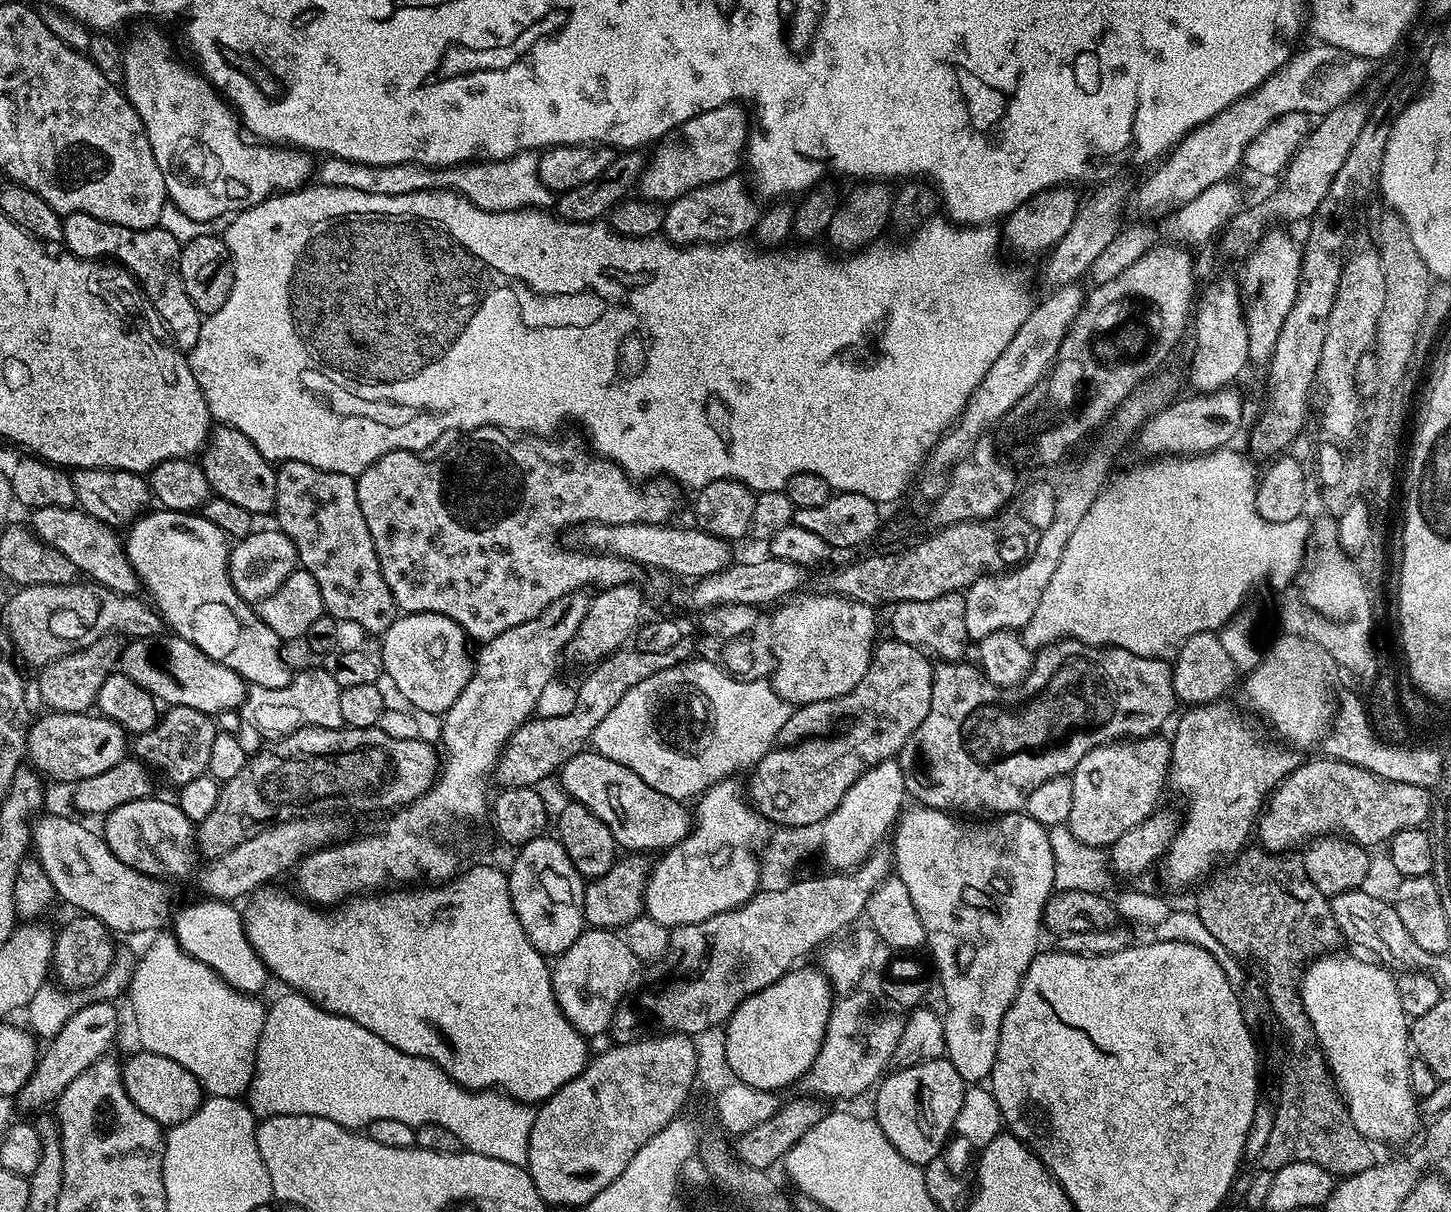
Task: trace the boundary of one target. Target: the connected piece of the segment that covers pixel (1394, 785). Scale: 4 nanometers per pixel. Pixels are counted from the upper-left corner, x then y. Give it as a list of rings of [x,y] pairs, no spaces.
[[[1319,758],[1301,763],[1290,775],[1280,782],[1280,787],[1271,793],[1265,803],[1254,829],[1254,836],[1259,847],[1273,854],[1284,854],[1289,850],[1307,845],[1313,838],[1329,834],[1343,833],[1354,844],[1369,846],[1391,841],[1394,834],[1407,828],[1421,827],[1429,819],[1428,807],[1433,807],[1434,800],[1429,789],[1422,786],[1407,785],[1406,782],[1386,781],[1381,777],[1346,761]]]

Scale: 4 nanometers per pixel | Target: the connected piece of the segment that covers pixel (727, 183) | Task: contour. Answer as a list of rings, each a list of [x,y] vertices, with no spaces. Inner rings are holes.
[[[733,174],[718,182],[698,186],[671,201],[665,211],[663,235],[681,246],[736,242],[747,232],[749,235],[761,218],[762,209],[756,205],[757,197],[750,191],[749,185],[745,181],[744,185],[738,177]]]

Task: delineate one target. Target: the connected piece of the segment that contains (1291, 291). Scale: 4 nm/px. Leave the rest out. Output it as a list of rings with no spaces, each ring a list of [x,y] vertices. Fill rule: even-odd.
[[[1271,228],[1257,241],[1245,259],[1240,289],[1247,322],[1248,356],[1251,361],[1269,361],[1277,344],[1280,328],[1294,304],[1301,276],[1301,249],[1285,229]]]

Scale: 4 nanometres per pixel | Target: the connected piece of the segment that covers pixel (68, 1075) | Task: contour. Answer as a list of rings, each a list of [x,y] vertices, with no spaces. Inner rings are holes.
[[[85,1003],[77,1008],[76,1013],[68,1019],[66,1026],[62,1026],[58,1035],[43,1045],[42,1055],[36,1061],[32,1076],[16,1091],[14,1104],[20,1112],[22,1110],[36,1114],[55,1105],[66,1086],[70,1086],[70,1082],[74,1082],[74,1078],[78,1078],[82,1070],[94,1066],[94,1062],[105,1059],[107,1052],[104,1051],[115,1042],[120,1020],[116,1017],[115,1003],[99,1003]]]

